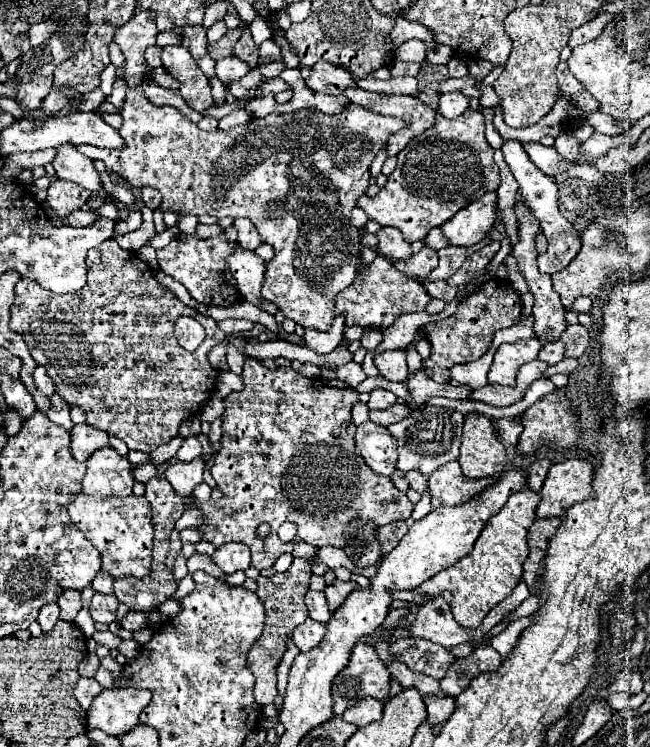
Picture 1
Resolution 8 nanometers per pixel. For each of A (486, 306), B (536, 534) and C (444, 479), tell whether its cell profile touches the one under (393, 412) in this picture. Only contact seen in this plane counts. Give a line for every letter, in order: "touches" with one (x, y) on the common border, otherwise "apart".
A: apart
B: apart
C: apart

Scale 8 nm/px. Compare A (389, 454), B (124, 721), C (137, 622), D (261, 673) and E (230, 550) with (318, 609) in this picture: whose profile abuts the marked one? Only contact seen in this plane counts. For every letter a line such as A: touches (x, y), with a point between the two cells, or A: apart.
A: apart
B: apart
C: apart
D: touches (305, 604)
E: apart

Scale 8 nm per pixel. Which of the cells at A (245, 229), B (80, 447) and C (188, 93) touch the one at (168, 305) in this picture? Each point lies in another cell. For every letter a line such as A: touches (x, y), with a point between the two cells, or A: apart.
A: apart
B: touches (97, 428)
C: apart

